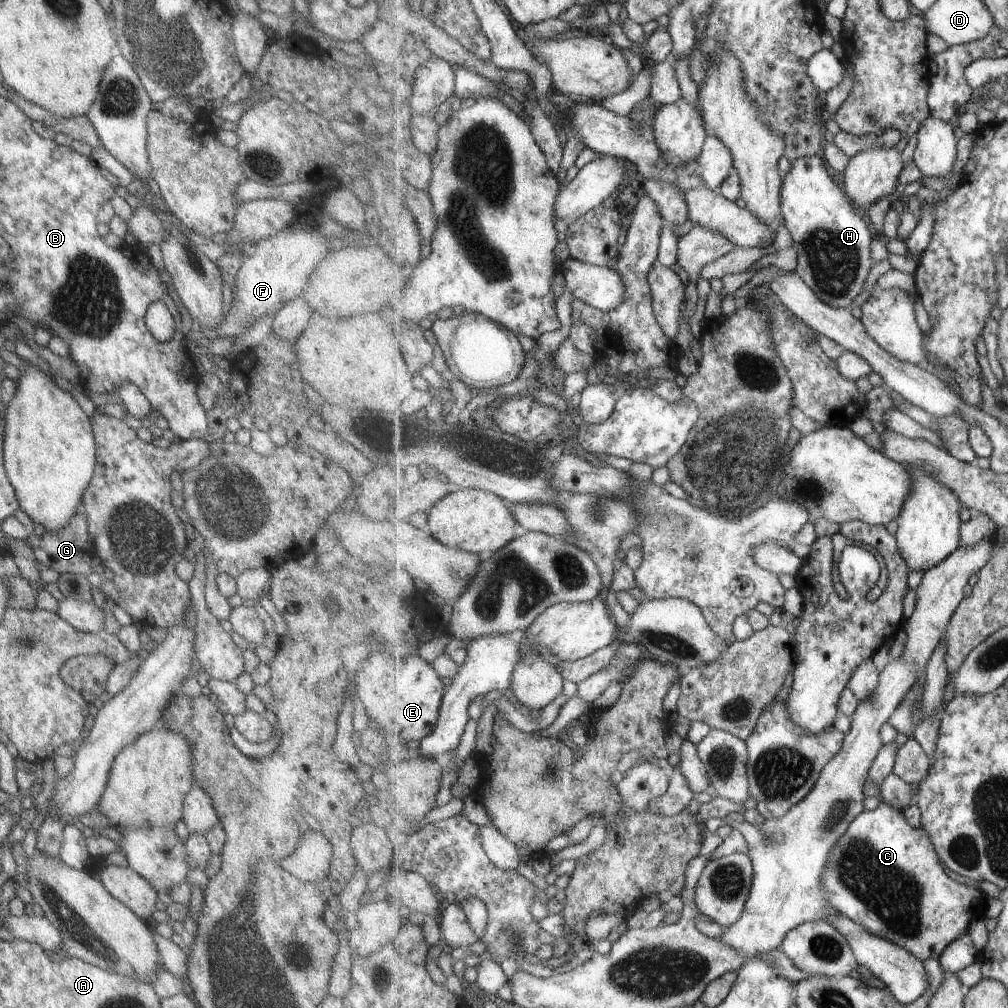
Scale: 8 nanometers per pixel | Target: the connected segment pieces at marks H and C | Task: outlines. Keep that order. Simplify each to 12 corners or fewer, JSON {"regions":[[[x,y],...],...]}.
{"regions":[[[821,155],[784,178],[797,274],[850,309],[875,264],[873,230]],[[881,802],[833,847],[829,902],[921,962],[984,920]]]}

